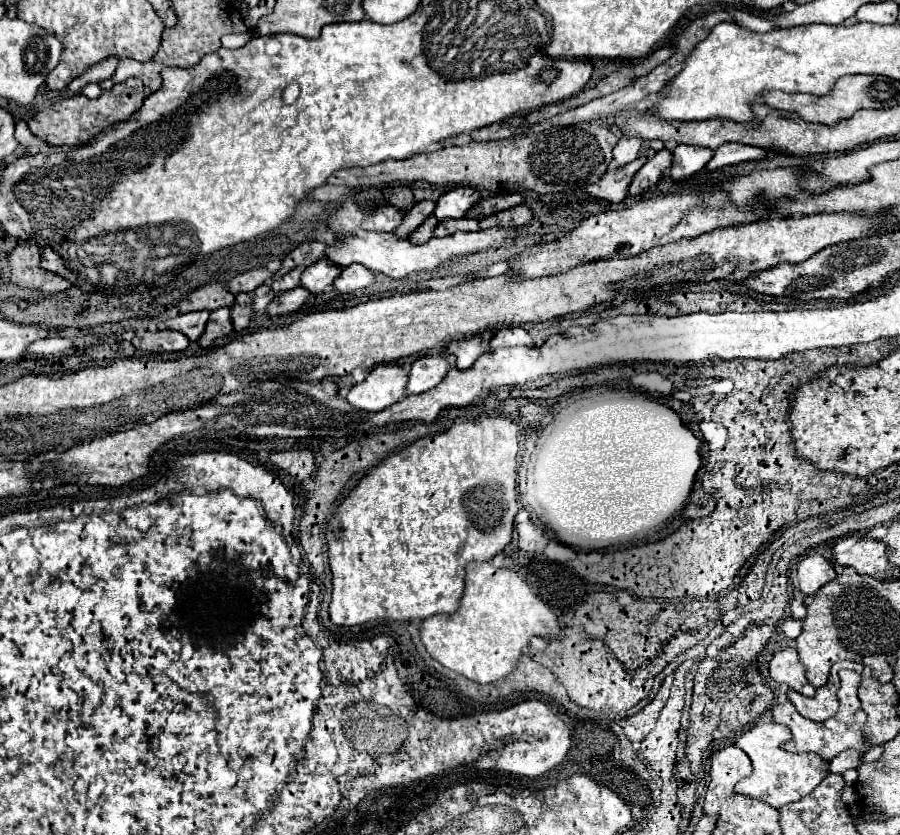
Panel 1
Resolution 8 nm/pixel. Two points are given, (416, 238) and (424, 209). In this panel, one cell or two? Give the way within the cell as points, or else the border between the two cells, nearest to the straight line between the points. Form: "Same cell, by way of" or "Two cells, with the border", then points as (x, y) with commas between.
Two cells, with the border (408, 239), (429, 216), (434, 215)

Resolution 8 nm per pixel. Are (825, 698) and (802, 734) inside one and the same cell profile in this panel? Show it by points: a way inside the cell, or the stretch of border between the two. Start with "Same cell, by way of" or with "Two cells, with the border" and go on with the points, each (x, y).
Two cells, with the border (791, 701), (797, 712), (809, 720), (824, 722), (832, 718), (837, 713), (839, 707), (837, 693), (840, 686), (840, 678), (838, 674)

